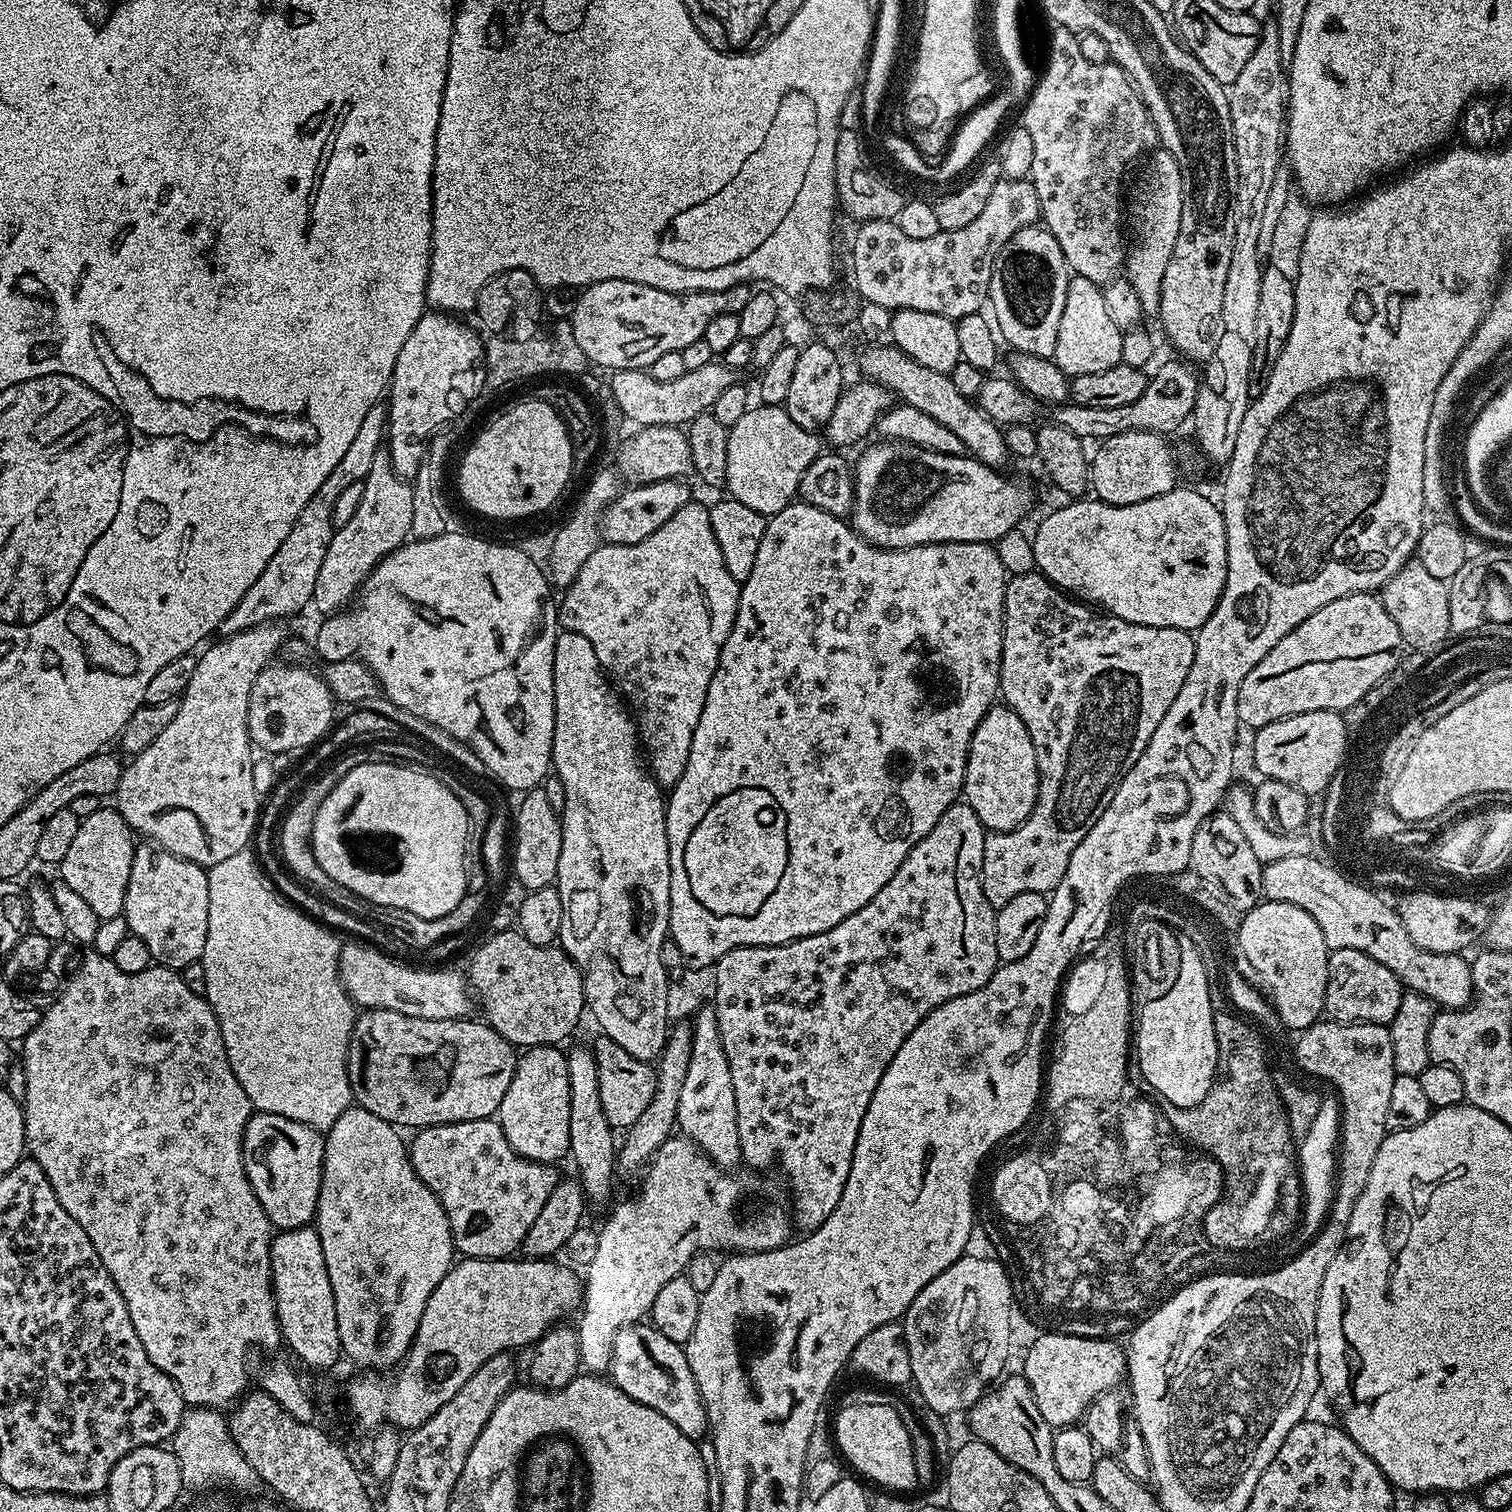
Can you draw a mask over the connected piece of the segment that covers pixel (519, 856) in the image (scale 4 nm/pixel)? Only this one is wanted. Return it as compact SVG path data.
M543 787L529 788L519 797L520 805L514 808L514 836L516 845L510 848L510 872L522 882L528 892L551 888L558 874L558 854L562 854L562 826L560 817L550 806Z

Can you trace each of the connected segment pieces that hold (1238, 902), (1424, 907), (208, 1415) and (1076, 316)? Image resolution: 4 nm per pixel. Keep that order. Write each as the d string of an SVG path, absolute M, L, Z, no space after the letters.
M1217 810L1204 819L1194 834L1194 846L1190 846L1190 853L1200 872L1210 874L1222 883L1235 909L1247 910L1261 903L1264 865L1254 858L1254 850L1250 850L1242 829L1238 827L1238 822L1234 822L1234 818L1230 818L1228 811Z
M1440 892L1403 893L1400 901L1395 901L1396 912L1402 918L1402 926L1406 926L1406 934L1422 946L1422 950L1430 950L1434 954L1463 953L1479 936L1488 931L1490 908L1480 900L1471 900L1468 896L1443 896Z
M195 1406L185 1409L178 1430L171 1438L170 1449L177 1456L183 1487L188 1492L204 1492L218 1484L248 1492L258 1484L256 1471L233 1442L227 1417L219 1409Z
M1073 275L1068 281L1066 306L1062 306L1062 318L1058 322L1058 342L1055 362L1071 378L1082 374L1098 374L1110 370L1122 361L1124 332L1108 317L1103 287L1090 278Z

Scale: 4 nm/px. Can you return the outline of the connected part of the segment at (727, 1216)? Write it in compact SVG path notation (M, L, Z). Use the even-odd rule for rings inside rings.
M673 1134L669 1136L668 1141L662 1145L656 1155L652 1157L647 1165L646 1171L643 1173L644 1181L640 1184L640 1189L633 1194L629 1200L624 1200L612 1213L608 1216L608 1221L600 1228L600 1237L596 1240L596 1249L592 1252L592 1261L588 1264L588 1280L582 1284L582 1311L579 1313L580 1326L577 1329L578 1350L580 1351L580 1363L583 1371L588 1374L604 1374L611 1369L612 1351L614 1350L614 1338L618 1334L618 1330L622 1330L631 1324L639 1324L651 1313L654 1306L654 1298L658 1298L662 1286L666 1286L666 1282L674 1282L674 1278L685 1275L688 1263L691 1262L692 1256L696 1256L699 1252L708 1252L713 1248L716 1252L724 1252L720 1254L735 1254L737 1252L765 1252L766 1250L774 1250L775 1248L783 1248L789 1243L790 1237L794 1232L794 1221L790 1211L790 1196L783 1187L779 1188L772 1180L767 1180L767 1175L761 1174L756 1170L725 1170L720 1168L714 1161L710 1159L696 1145L696 1143L683 1134Z

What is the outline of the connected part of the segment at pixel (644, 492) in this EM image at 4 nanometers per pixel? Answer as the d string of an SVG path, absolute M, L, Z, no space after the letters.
M683 479L659 480L653 484L638 484L625 487L604 507L598 516L598 536L606 544L633 544L642 542L642 538L650 538L658 526L668 522L670 518L682 510L693 499L692 492L684 485Z

